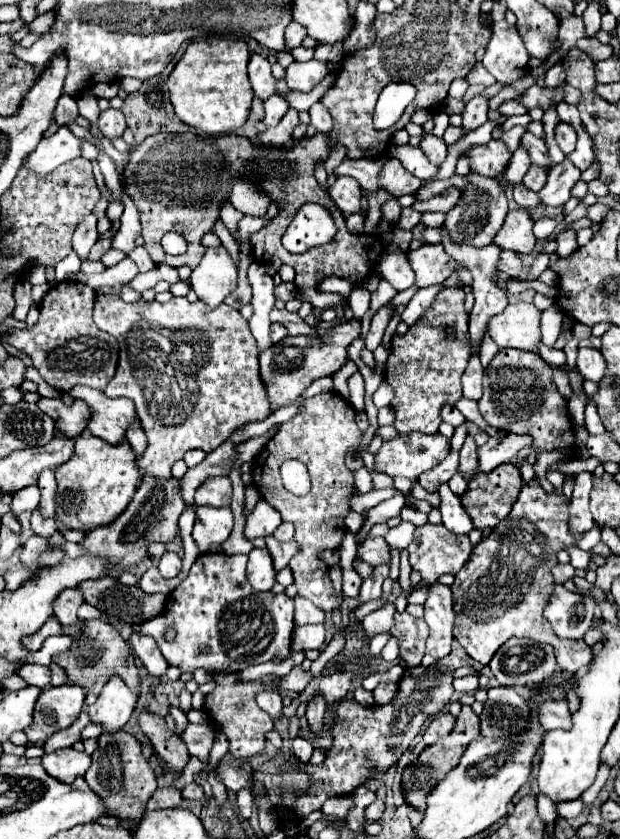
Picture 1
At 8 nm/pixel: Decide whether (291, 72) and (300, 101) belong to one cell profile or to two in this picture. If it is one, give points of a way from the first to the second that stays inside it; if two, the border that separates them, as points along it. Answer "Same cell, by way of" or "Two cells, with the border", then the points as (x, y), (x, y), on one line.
Two cells, with the border (290, 89), (299, 92), (310, 92), (314, 87), (319, 86), (321, 82), (324, 82), (324, 79), (331, 74)

